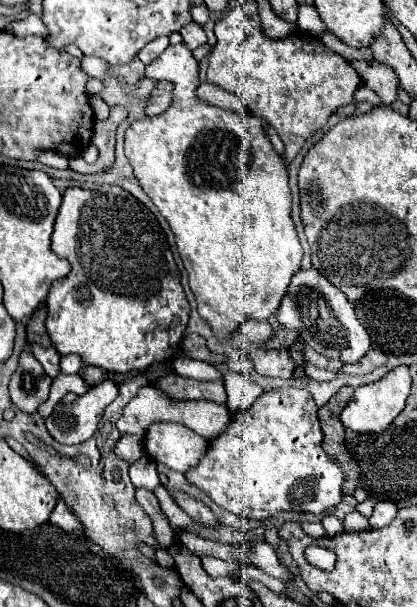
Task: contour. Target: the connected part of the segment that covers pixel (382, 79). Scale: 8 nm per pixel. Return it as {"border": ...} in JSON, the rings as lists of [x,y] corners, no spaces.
{"border":[[[351,60],[351,66],[361,74],[363,82],[377,92],[377,96],[387,104],[391,106],[395,100],[397,100],[397,90],[399,90],[399,84],[397,84],[397,76],[395,72],[385,66],[385,64],[379,64],[377,60]]]}

